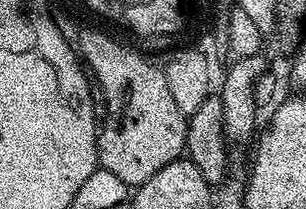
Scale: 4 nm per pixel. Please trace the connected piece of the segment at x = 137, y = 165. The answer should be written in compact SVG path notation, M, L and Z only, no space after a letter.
M87 33L87 36L83 37L83 49L86 50L87 57L90 57L91 64L95 66L96 73L99 73L100 81L103 81L103 87L107 90L107 98L111 102L110 125L107 125L106 131L97 134L99 165L105 171L117 175L117 179L121 179L128 187L144 185L153 175L157 175L157 171L161 171L161 167L184 156L187 148L188 118L173 100L166 72L160 66L158 69L146 56L132 56L122 40L108 41L103 36Z

